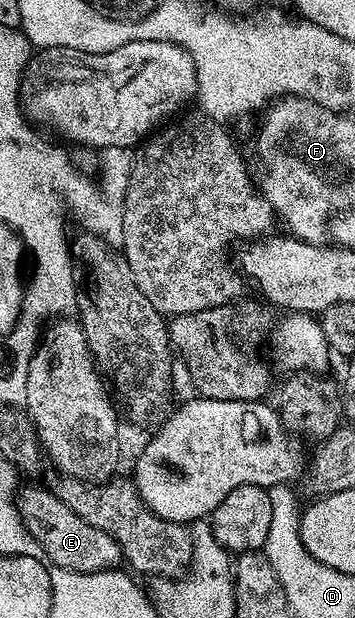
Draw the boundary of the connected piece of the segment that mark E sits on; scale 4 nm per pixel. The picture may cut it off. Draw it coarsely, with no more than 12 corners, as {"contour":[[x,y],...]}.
{"contour":[[44,485],[16,495],[49,566],[120,567],[119,544]]}

